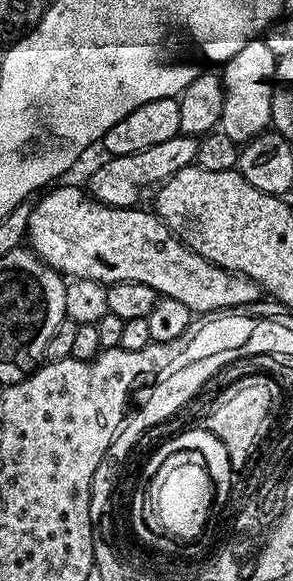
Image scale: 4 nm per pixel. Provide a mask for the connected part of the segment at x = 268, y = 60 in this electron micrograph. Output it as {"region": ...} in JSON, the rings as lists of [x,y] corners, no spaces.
{"region":[[[263,37],[256,38],[241,48],[230,60],[223,63],[224,103],[218,129],[230,140],[243,144],[254,140],[272,126],[272,97],[276,87],[276,63],[274,52],[264,42]]]}

